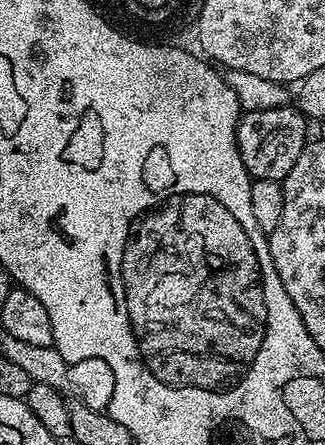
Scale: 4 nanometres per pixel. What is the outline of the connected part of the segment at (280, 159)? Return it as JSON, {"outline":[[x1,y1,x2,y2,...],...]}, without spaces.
{"outline":[[294,105,245,112,238,121,238,152,251,180,281,181,288,173,292,173,296,157,300,157,308,142,306,126,308,126,306,116]]}

